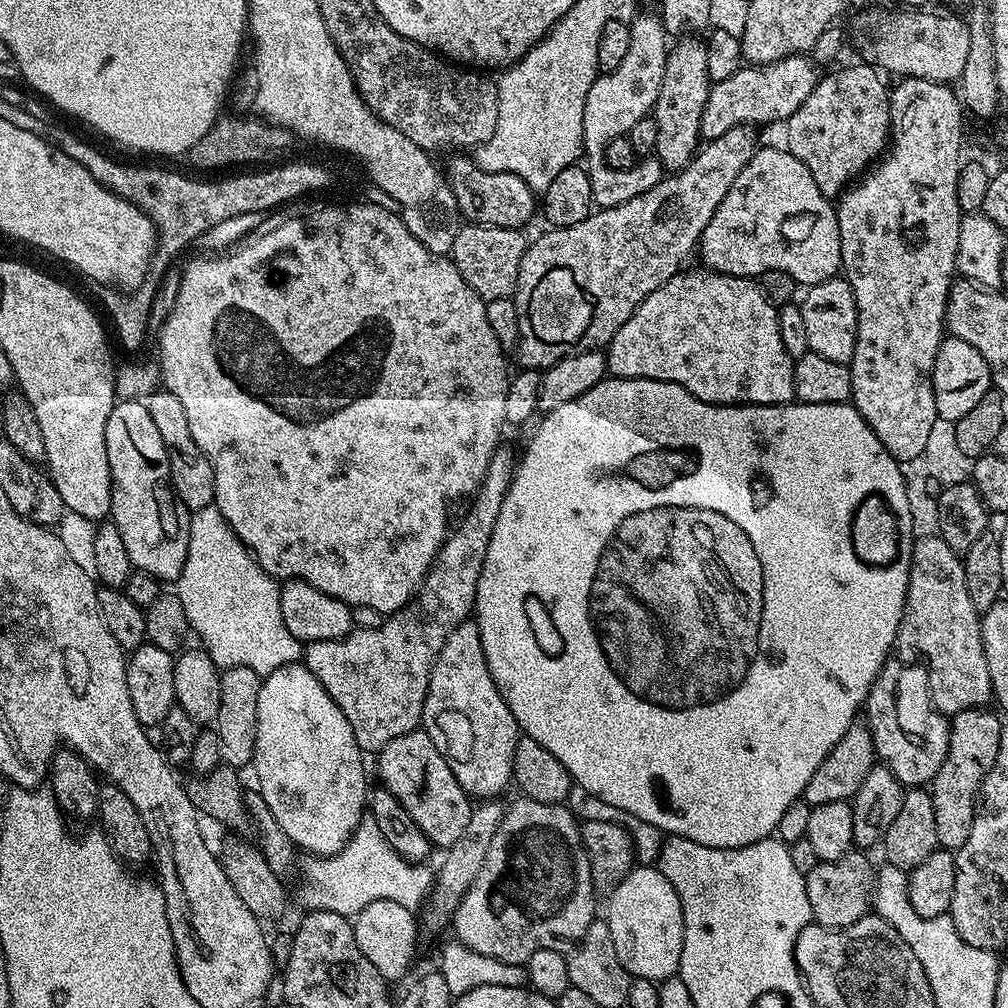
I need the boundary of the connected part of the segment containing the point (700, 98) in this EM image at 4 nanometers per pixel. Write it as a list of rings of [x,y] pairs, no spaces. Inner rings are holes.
[[[698,38],[681,39],[669,49],[665,58],[665,74],[654,107],[654,119],[658,126],[654,156],[669,173],[683,170],[692,161],[702,142],[700,123],[710,81],[706,70],[707,45],[701,39],[696,39]]]

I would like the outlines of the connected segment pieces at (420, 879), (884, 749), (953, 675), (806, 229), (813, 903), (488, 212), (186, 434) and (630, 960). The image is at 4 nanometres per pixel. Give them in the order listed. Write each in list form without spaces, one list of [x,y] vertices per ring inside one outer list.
[[[370,814],[365,815],[360,825],[352,831],[351,838],[338,854],[308,858],[304,873],[300,876],[300,900],[308,910],[330,910],[349,918],[372,902],[389,899],[411,910],[418,909],[427,901],[434,887],[434,872],[427,863],[410,864],[403,860],[382,838],[378,822]]]
[[[896,658],[889,659],[883,670],[876,676],[874,683],[871,684],[870,694],[865,700],[864,722],[871,732],[871,741],[874,742],[877,759],[906,788],[923,787],[931,783],[938,768],[932,763],[932,758],[928,758],[924,753],[919,743],[916,743],[900,729],[896,709],[896,694],[901,667],[901,661],[896,661]]]
[[[939,534],[924,536],[921,540],[919,537],[912,545],[912,569],[906,590],[904,616],[896,632],[896,644],[899,651],[901,648],[909,652],[912,658],[928,669],[932,705],[948,718],[967,708],[985,707],[993,699],[990,666],[986,666],[986,654],[982,650],[980,617],[981,613],[976,611],[974,602],[970,602],[970,594],[966,590],[963,559],[950,550],[950,546],[946,546]]]
[[[757,147],[742,174],[734,178],[734,186],[722,198],[718,210],[714,210],[714,218],[710,218],[710,226],[706,226],[698,245],[698,257],[705,269],[749,278],[758,278],[766,270],[782,270],[782,274],[790,274],[800,286],[821,284],[841,271],[840,231],[833,201],[818,190],[814,174],[806,170],[804,163],[780,148]]]
[[[853,850],[831,862],[817,862],[814,870],[805,875],[812,918],[817,925],[821,924],[821,929],[845,928],[869,915],[878,872],[864,856],[867,855],[863,851]]]
[[[456,154],[446,167],[446,179],[454,190],[461,217],[473,224],[488,224],[492,228],[523,229],[538,212],[538,196],[522,178],[505,172],[487,172],[468,154]]]
[[[157,390],[147,397],[146,403],[150,410],[150,419],[154,421],[162,442],[166,442],[166,454],[170,458],[172,489],[176,491],[182,506],[186,506],[189,513],[213,507],[216,495],[212,463],[198,446],[198,442],[194,442],[194,434],[190,434],[190,421],[186,418],[182,401],[167,390]]]
[[[633,867],[628,876],[607,897],[606,919],[610,926],[610,938],[614,938],[614,950],[618,950],[618,962],[633,978],[668,980],[680,971],[684,923],[682,902],[674,894],[674,886],[666,882],[659,867]]]

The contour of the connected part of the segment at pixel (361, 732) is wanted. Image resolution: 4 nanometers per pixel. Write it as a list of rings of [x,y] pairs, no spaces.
[[[507,446],[497,448],[490,458],[490,466],[480,483],[480,489],[471,497],[472,509],[465,514],[464,521],[457,528],[455,525],[451,529],[420,583],[420,591],[410,603],[391,613],[380,628],[356,628],[342,640],[319,640],[303,649],[304,667],[314,674],[314,678],[318,678],[318,682],[322,682],[326,694],[330,694],[342,714],[346,714],[354,730],[354,738],[365,753],[379,753],[381,748],[394,742],[394,738],[402,738],[402,734],[421,727],[424,699],[434,662],[442,646],[446,646],[446,638],[450,638],[456,627],[473,615],[478,578],[482,574],[482,562],[486,562],[486,546],[490,546],[490,534],[494,534],[494,522],[498,522],[498,510],[502,510],[502,502],[510,490],[512,477],[516,475],[517,463],[518,452]]]

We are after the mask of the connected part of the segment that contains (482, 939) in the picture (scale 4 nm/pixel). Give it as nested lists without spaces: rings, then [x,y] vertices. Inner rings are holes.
[[[519,799],[505,807],[502,822],[498,830],[494,830],[486,862],[482,862],[482,870],[478,870],[474,882],[470,882],[470,890],[466,890],[457,906],[450,928],[456,931],[457,941],[478,954],[504,963],[527,965],[534,950],[549,948],[564,952],[579,944],[590,922],[597,919],[598,912],[578,820],[572,817],[571,810],[564,804]]]

